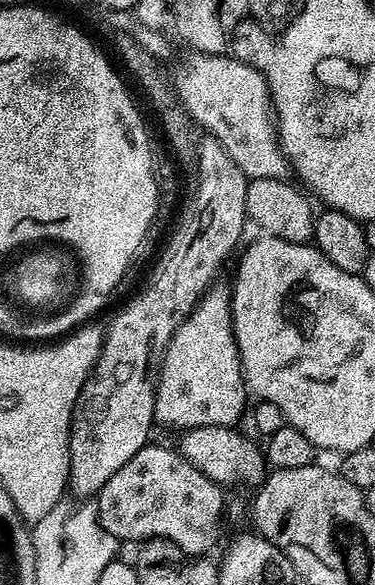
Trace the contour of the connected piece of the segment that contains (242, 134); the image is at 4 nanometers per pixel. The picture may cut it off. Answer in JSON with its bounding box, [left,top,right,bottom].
[174,52,290,179]

